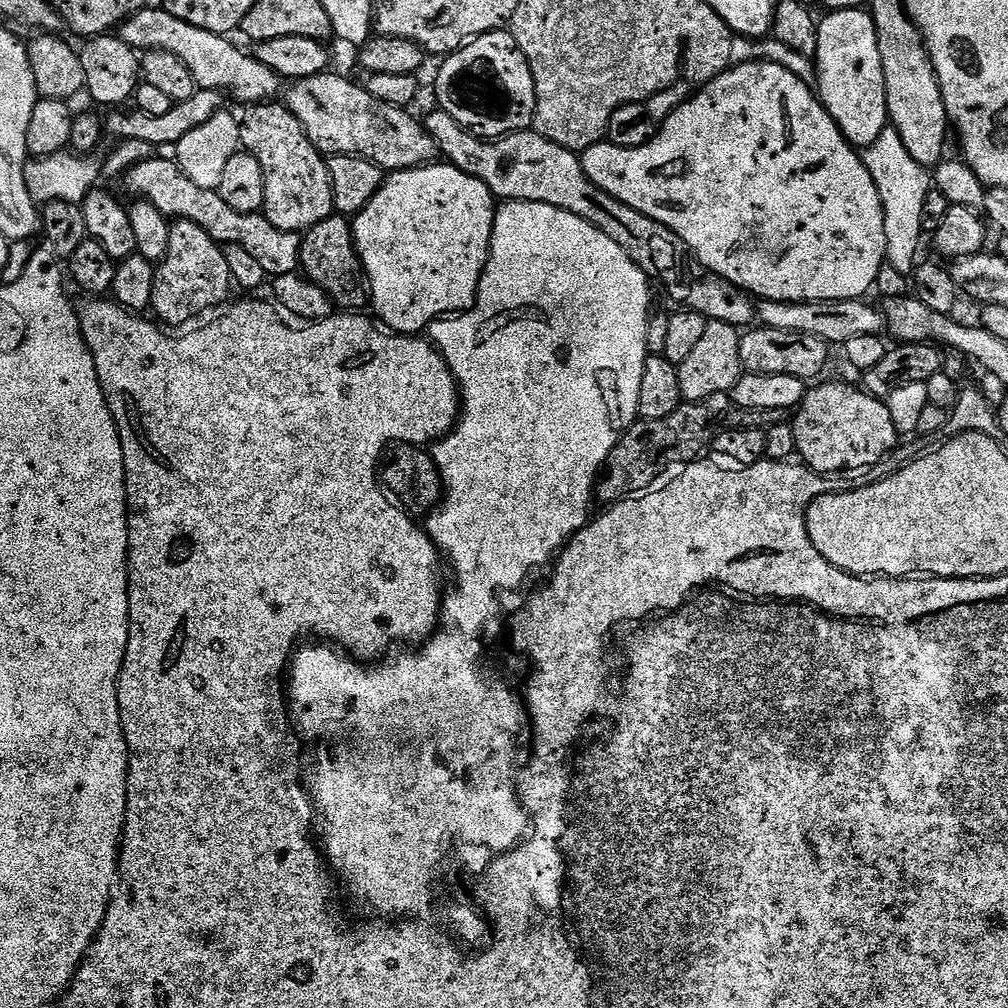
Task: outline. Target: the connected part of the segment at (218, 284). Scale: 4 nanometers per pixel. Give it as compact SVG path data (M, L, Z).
M175 221L170 230L170 246L166 246L164 259L156 268L151 306L151 311L156 312L155 319L165 325L184 324L207 308L218 307L233 288L234 281L230 266L226 266L224 248L194 222Z

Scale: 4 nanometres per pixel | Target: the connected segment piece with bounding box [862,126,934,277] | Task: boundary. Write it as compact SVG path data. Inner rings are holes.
M891 126L884 128L878 142L863 149L862 155L866 170L870 170L870 178L874 178L874 186L878 186L878 198L882 198L886 226L886 262L907 277L918 264L916 255L920 252L920 236L925 235L922 218L926 194L933 191L933 177L929 169L910 158L902 138L898 138L898 130Z

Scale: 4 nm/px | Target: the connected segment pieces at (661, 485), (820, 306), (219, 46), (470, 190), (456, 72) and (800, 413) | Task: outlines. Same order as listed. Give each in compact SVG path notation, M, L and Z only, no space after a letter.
M727 392L714 394L705 400L681 403L670 414L670 418L637 419L608 455L606 471L596 485L595 499L599 503L601 500L604 506L611 506L658 494L658 490L666 490L666 486L670 486L674 470L697 463L703 457L700 455L711 449L712 439L729 425L733 428L767 430L779 424L787 424L789 420L789 413L782 410L746 410L734 407L732 397Z
M867 299L859 300L807 300L806 302L778 302L760 300L758 320L765 328L790 330L794 334L814 334L822 338L829 346L843 346L850 338L862 334L881 335L885 331L884 313L879 307L867 304Z
M163 6L141 8L120 25L118 35L134 49L174 54L174 58L181 60L186 70L190 70L197 88L222 92L231 99L233 96L243 106L272 102L279 97L276 95L280 92L282 78L270 70L270 66L262 66L255 55L248 53L247 56L242 49L235 48L227 35L190 26L190 22L174 18L174 14L170 14Z
M433 162L425 164L423 168L407 168L401 172L391 173L385 179L384 185L378 190L378 194L374 194L374 198L370 203L351 221L352 237L356 243L356 252L360 256L360 261L364 267L364 275L368 281L370 308L371 311L376 311L377 317L375 316L375 319L385 329L391 330L396 334L420 334L434 320L447 318L453 314L467 312L468 309L475 308L476 291L484 273L484 263L488 261L488 251L492 241L492 227L496 221L497 207L498 201L486 186L486 182L478 182L478 178L458 170L453 164L447 162Z
M511 31L487 32L468 41L463 48L443 57L440 73L436 76L436 100L439 111L450 114L458 126L473 132L481 140L498 140L511 132L527 132L536 119L536 91L534 74L513 38Z
M820 384L809 387L800 407L795 409L790 423L794 430L794 442L799 459L814 472L856 472L859 468L872 468L883 456L888 456L896 448L898 435L890 410L879 396L871 396L863 387L852 384Z

